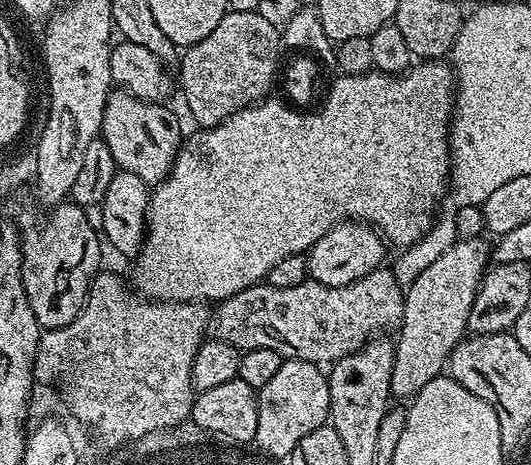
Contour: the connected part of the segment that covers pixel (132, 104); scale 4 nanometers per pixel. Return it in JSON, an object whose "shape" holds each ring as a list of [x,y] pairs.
{"shape":[[[120,88],[110,93],[103,108],[100,137],[104,138],[107,148],[111,148],[111,156],[115,156],[118,170],[135,172],[135,176],[147,184],[162,182],[169,175],[181,148],[183,133],[180,120],[167,107],[159,102],[148,102],[131,96]]]}

